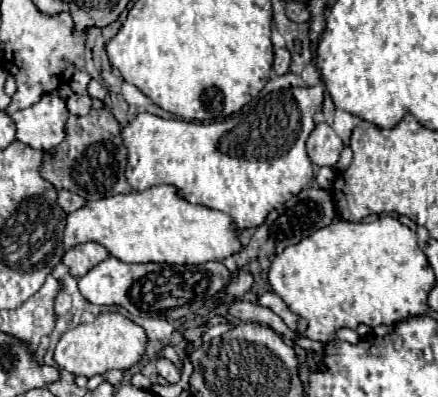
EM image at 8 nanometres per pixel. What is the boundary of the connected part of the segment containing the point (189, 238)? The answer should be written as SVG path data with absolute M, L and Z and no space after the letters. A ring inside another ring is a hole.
M169 185L149 187L143 193L127 193L113 195L99 201L87 201L83 209L67 215L67 225L63 233L65 249L73 249L83 241L95 241L103 245L109 255L117 257L123 263L169 263L169 265L200 265L208 261L223 261L225 257L237 253L241 249L237 241L237 233L231 229L231 219L221 213L207 209L203 205L193 205L177 195L177 191Z

